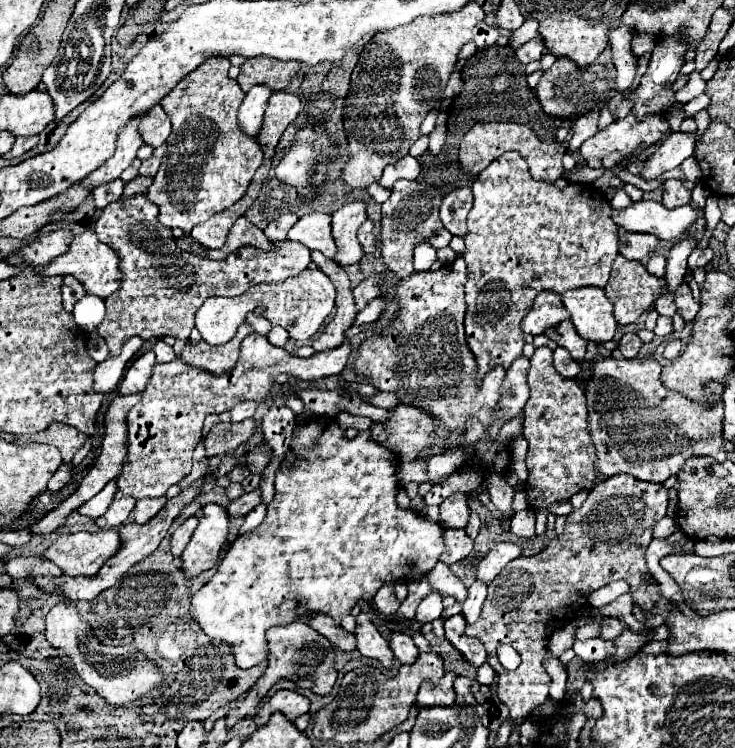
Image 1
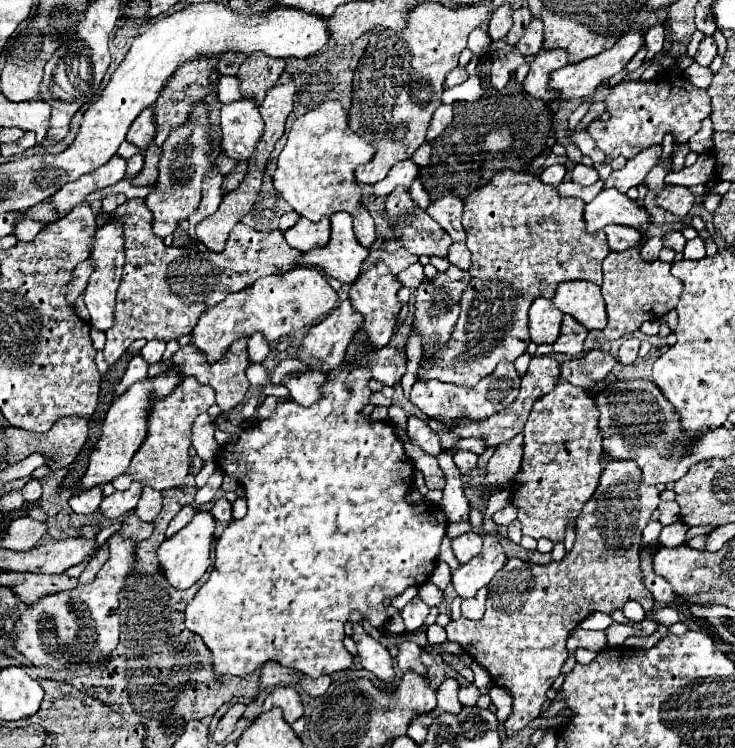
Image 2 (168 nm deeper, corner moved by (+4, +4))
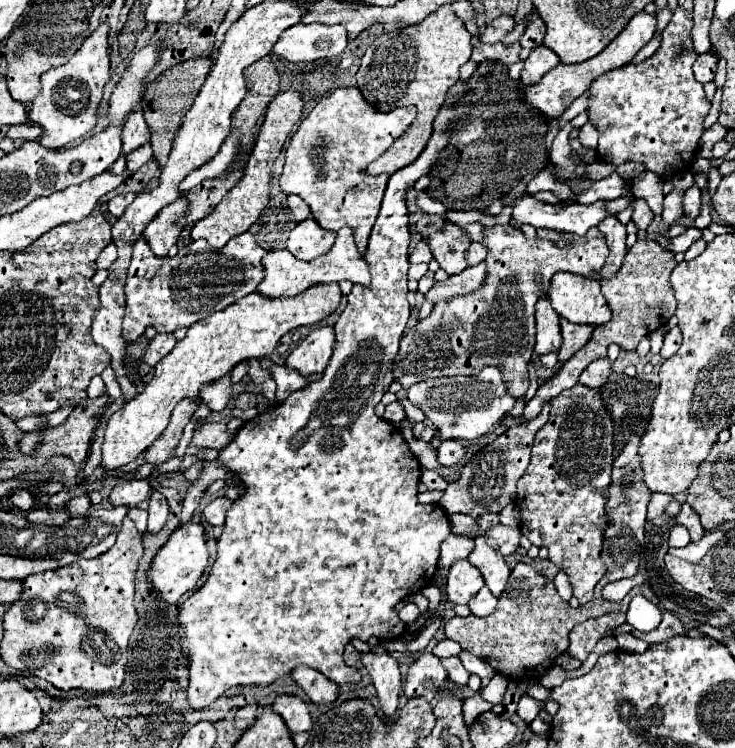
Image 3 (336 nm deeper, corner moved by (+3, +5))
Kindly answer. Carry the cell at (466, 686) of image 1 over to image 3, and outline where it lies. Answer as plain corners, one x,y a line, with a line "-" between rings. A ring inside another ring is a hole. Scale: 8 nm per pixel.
475,692
473,696
469,696
469,698
463,700
463,716
465,716
467,724
471,724
479,714
483,714
487,710
491,710
491,704
483,700
481,692

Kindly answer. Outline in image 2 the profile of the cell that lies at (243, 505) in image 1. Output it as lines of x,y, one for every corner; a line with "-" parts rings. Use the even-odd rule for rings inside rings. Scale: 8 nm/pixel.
224,497
216,499
216,503
214,503
214,507
210,509
210,513
212,513
212,517
214,517
216,521
220,521
220,523
230,523
230,521
232,521
232,507
230,507
230,503
228,503

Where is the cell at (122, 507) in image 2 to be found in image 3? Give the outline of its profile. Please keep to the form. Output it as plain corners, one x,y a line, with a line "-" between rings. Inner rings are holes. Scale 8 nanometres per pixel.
149,478
125,480
125,482
119,482
119,484
111,490
109,502
111,502
113,506
133,508
133,506
137,506
139,502
143,502
143,500
149,496
149,490
151,490

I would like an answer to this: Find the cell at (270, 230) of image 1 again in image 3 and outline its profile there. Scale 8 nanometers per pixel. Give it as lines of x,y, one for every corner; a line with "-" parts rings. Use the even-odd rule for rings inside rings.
291,194
291,196
289,196
289,210
293,212
295,222
303,222
305,218
309,218
309,216
311,216
309,206
307,206
299,196
295,196
295,194

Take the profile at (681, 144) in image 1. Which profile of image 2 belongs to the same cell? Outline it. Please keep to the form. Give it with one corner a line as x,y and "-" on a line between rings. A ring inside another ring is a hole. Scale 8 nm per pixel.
650,147
640,151
636,157
628,159
628,163
620,169
620,171
612,171
610,177
604,181
604,189
614,187
620,193
626,193
630,187
638,187
646,173
658,163
662,153
662,147

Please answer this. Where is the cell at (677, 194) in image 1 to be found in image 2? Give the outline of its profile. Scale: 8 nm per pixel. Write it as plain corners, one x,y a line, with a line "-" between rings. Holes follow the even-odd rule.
668,185
658,197
656,203
660,207
664,207
666,211
670,211
676,217
686,217
688,211
694,205
694,193
688,187
680,187
680,185

